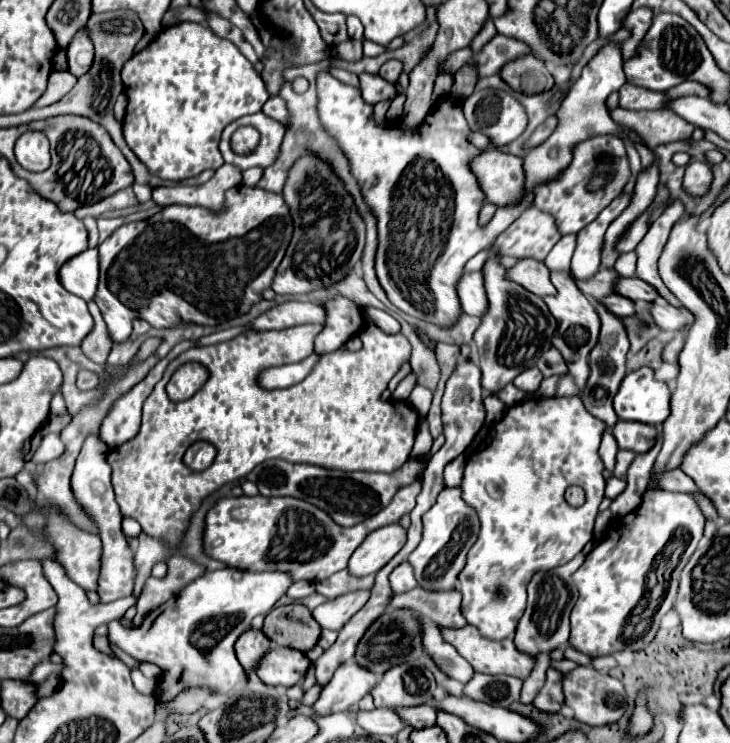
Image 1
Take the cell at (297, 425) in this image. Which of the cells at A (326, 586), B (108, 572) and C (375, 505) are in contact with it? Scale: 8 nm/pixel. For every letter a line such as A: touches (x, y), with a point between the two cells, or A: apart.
A: apart
B: touches (111, 481)
C: touches (325, 467)

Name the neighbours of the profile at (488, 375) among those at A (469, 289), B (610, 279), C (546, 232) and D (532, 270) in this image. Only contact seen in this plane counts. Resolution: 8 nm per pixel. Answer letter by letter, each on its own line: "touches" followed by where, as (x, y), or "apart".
A: touches (486, 294)
B: apart
C: touches (494, 254)
D: touches (521, 285)

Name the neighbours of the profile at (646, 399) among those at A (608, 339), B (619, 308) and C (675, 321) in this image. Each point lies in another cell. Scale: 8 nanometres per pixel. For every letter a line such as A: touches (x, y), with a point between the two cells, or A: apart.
A: touches (615, 396)
B: apart
C: apart

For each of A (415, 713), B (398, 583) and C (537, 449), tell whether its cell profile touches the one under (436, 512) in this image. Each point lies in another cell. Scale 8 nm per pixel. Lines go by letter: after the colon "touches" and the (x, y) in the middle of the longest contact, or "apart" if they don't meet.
A: apart
B: touches (413, 571)
C: touches (477, 536)

